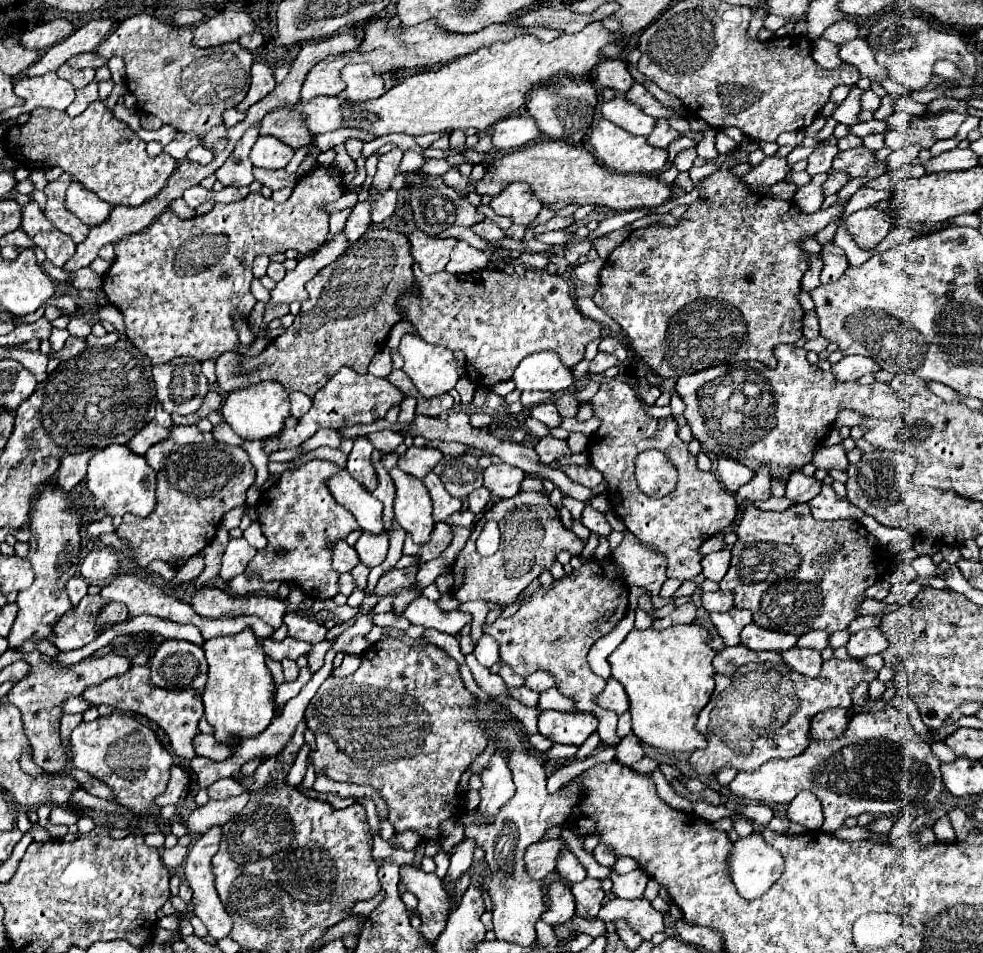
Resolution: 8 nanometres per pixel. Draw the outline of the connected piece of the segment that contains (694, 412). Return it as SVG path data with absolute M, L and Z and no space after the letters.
M779 344L775 346L775 356L777 356L775 370L767 368L757 360L747 360L747 362L733 362L733 366L725 364L713 366L677 380L675 390L685 402L685 418L693 430L693 438L701 442L705 452L713 452L715 456L721 454L731 456L733 460L745 464L753 472L757 472L761 466L769 466L773 478L787 482L791 472L801 470L807 462L811 462L815 448L829 434L839 410L851 408L871 418L893 420L909 408L909 404L901 396L897 396L889 388L889 384L881 382L875 382L871 386L859 386L857 382L837 384L831 372L821 372L817 366L807 362L805 348L795 348L793 344Z

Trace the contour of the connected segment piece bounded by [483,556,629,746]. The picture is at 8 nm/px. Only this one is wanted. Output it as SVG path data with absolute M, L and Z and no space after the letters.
M595 556L585 562L579 570L573 570L569 576L563 576L561 580L555 580L551 588L543 588L539 586L531 596L529 600L525 600L519 610L513 614L513 616L499 616L495 620L495 624L483 624L483 632L493 636L499 644L499 654L501 654L501 660L505 660L515 674L519 676L527 676L531 674L533 670L549 670L555 680L557 680L557 690L565 696L569 696L577 710L579 712L591 712L599 724L601 724L601 740L609 746L615 746L619 744L619 736L615 734L615 728L617 728L617 714L609 712L609 710L601 710L597 704L595 704L595 696L605 688L607 680L603 680L601 676L597 676L591 668L589 668L589 662L587 662L587 652L589 648L599 640L603 638L605 634L609 634L619 620L623 620L623 616L627 614L629 610L629 588L625 584L625 580L621 578L621 566L617 566L617 562L613 562L611 558L607 560L597 560Z

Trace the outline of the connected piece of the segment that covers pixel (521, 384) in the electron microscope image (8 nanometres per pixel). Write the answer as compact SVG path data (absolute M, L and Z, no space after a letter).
M535 352L517 366L513 382L519 390L565 392L573 386L575 378L557 352Z

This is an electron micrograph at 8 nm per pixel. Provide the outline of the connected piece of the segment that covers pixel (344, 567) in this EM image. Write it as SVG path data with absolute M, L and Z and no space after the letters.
M343 538L331 542L331 560L333 560L333 568L341 574L341 572L351 572L353 566L359 564L357 552L353 546L349 546Z

